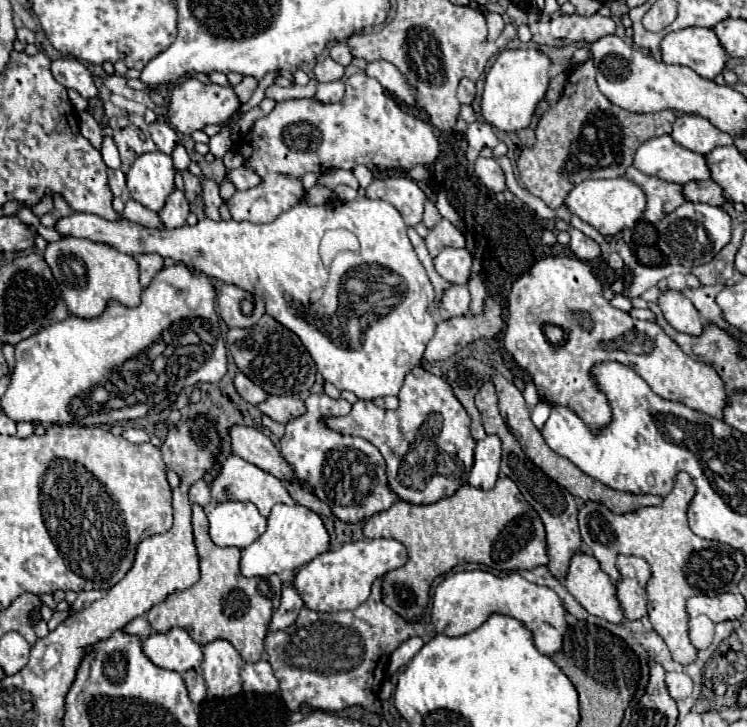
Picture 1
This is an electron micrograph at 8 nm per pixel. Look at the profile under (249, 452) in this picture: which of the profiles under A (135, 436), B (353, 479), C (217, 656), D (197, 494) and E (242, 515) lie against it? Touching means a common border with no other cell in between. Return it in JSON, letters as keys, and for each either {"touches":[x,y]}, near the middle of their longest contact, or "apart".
{"A":"apart","B":{"touches":[289,465]},"C":"apart","D":"apart","E":"apart"}

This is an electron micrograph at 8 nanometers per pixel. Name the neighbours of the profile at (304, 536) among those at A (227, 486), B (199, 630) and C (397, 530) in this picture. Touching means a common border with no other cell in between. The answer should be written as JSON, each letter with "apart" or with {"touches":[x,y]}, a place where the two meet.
{"A":{"touches":[279,503]},"B":{"touches":[253,576]},"C":"apart"}

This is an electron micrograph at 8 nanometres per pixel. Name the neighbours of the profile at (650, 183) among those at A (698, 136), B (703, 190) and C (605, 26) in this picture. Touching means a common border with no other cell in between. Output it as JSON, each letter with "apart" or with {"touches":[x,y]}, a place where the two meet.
{"A":"apart","B":{"touches":[683,193]},"C":"apart"}

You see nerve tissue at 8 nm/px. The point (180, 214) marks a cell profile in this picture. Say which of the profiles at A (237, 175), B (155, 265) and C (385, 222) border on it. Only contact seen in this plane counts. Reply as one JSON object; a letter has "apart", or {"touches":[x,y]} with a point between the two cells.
{"A":"apart","B":"apart","C":{"touches":[175,227]}}

